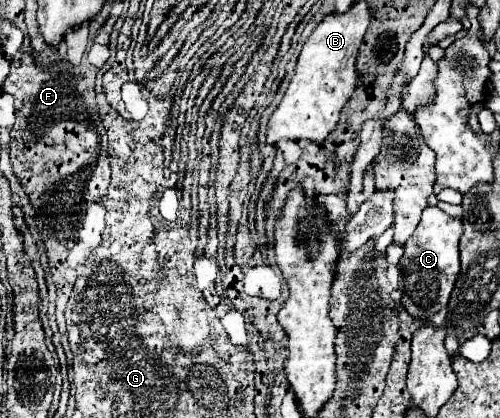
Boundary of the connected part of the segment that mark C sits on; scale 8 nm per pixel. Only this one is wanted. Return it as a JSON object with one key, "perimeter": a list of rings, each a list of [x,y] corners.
{"perimeter":[[[426,207],[422,219],[412,233],[412,237],[404,245],[404,257],[398,265],[400,269],[400,291],[402,291],[402,307],[410,317],[428,323],[434,313],[446,307],[448,297],[454,289],[460,257],[458,257],[458,241],[462,235],[462,221],[446,215],[438,207]]]}

